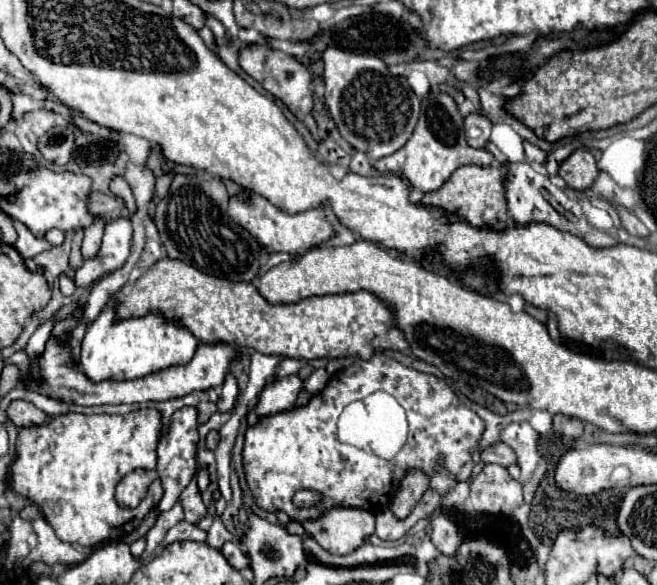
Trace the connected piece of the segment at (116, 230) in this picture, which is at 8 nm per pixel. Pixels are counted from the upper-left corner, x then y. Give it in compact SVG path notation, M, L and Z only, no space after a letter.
M127 218L109 222L105 226L105 236L99 254L93 260L85 260L83 266L75 270L75 284L79 288L87 288L97 278L117 270L129 256L131 246L131 222Z

